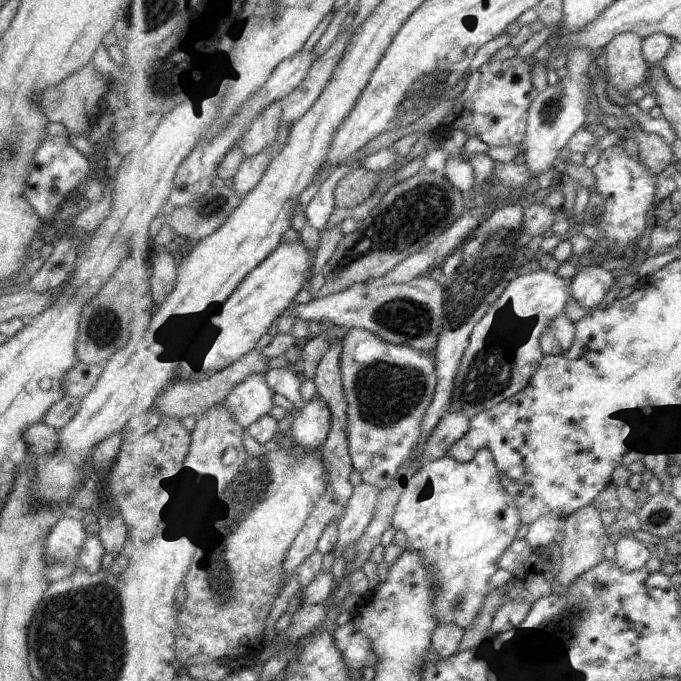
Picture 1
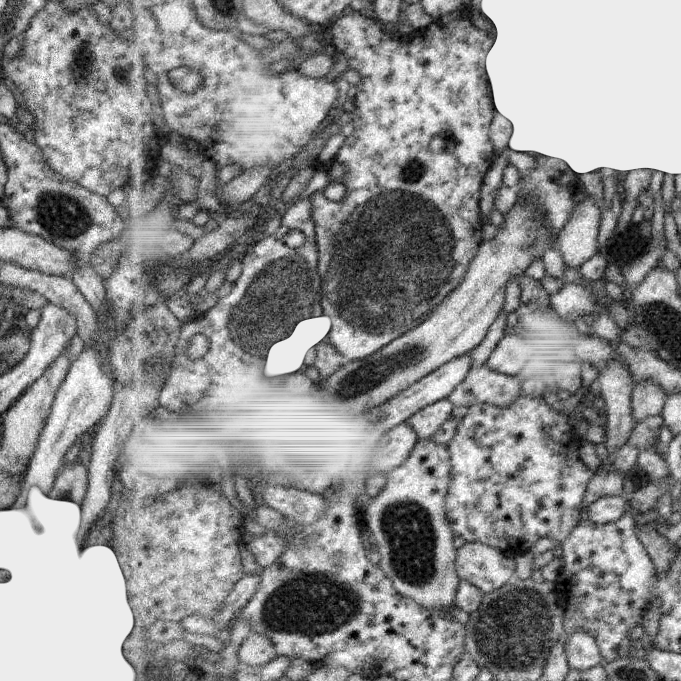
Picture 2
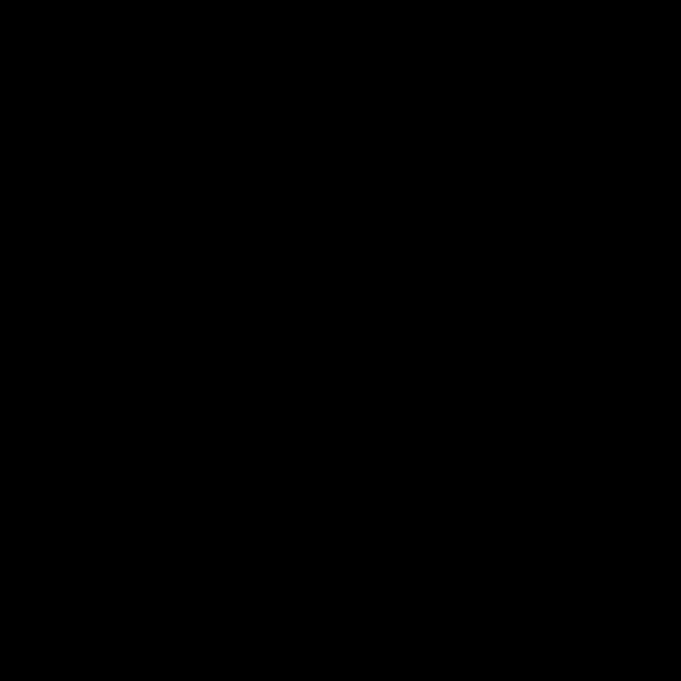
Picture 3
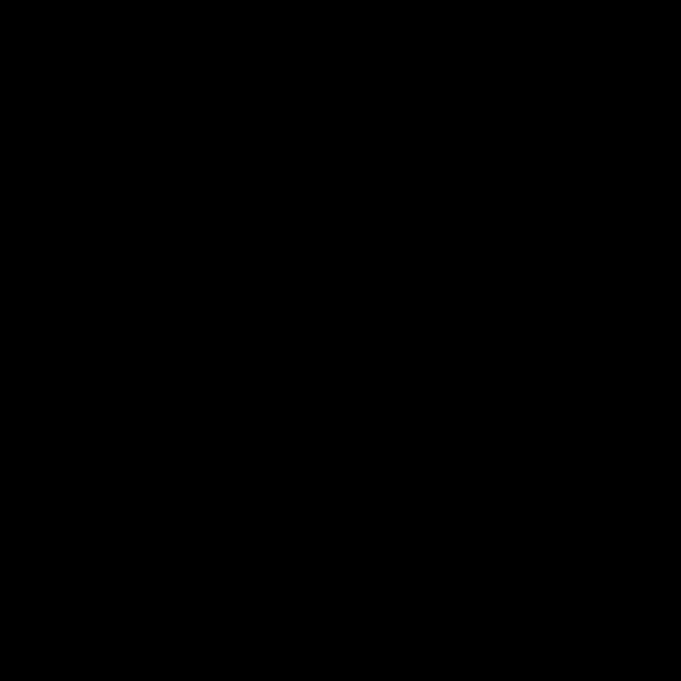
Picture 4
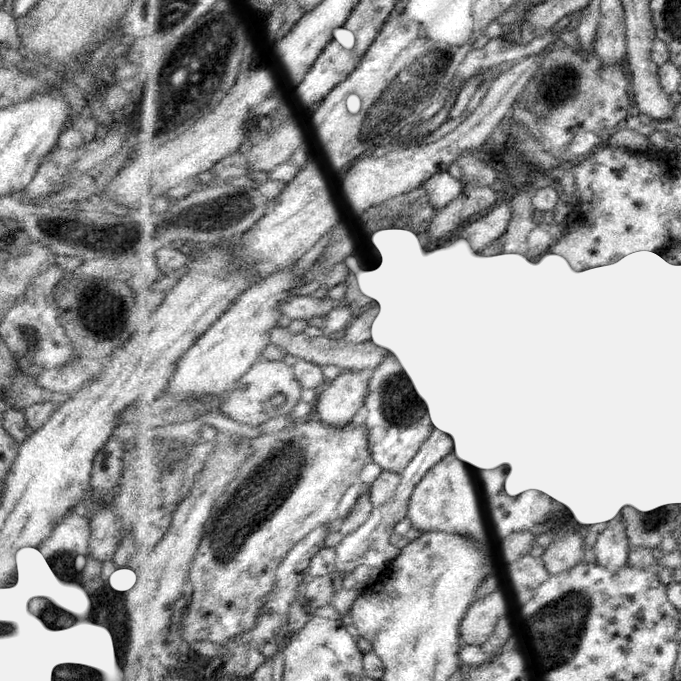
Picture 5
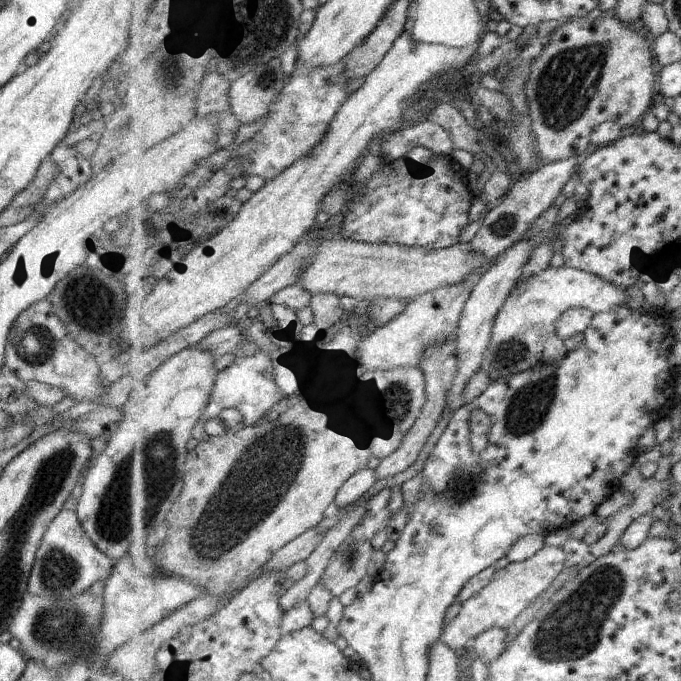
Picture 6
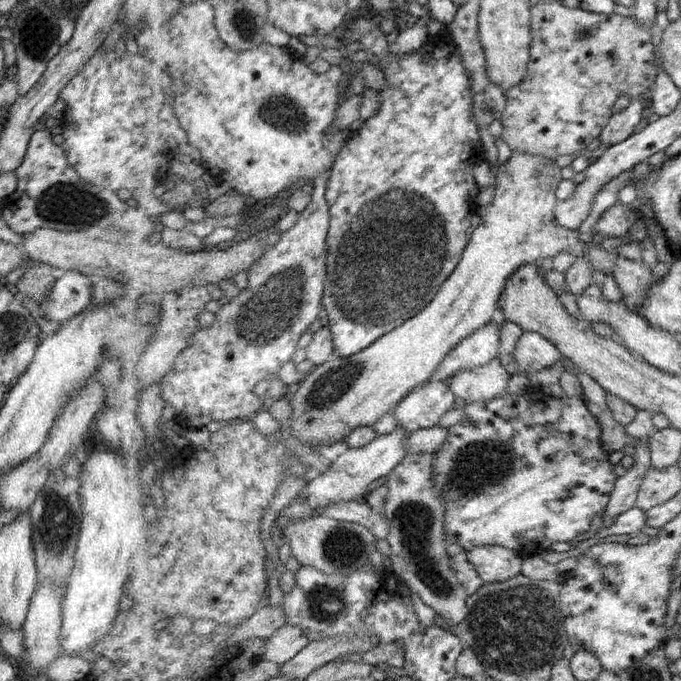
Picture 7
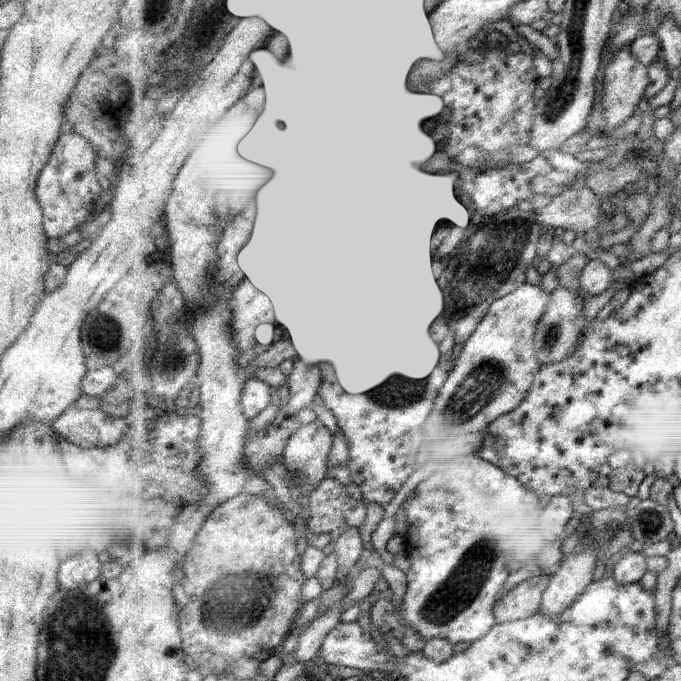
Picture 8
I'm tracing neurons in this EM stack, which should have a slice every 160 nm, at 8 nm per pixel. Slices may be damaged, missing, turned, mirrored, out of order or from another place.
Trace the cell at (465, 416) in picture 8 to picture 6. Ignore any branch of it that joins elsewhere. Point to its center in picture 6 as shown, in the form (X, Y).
(531, 316)

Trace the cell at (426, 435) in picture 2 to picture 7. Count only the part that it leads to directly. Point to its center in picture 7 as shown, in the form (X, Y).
(422, 409)

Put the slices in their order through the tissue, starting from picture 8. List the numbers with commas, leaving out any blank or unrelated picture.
8, 1, 5, 6, 7, 2

